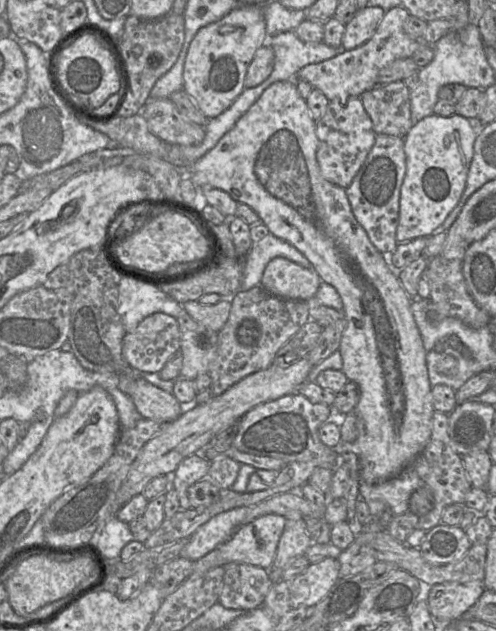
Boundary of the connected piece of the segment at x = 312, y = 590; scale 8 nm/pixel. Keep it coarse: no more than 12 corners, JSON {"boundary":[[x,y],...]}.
{"boundary":[[327,558],[289,583],[291,608],[314,608],[339,577]]}

